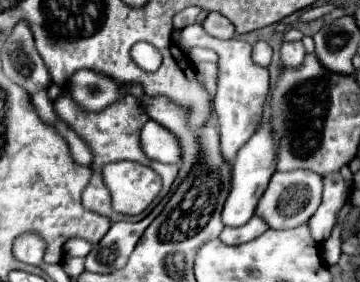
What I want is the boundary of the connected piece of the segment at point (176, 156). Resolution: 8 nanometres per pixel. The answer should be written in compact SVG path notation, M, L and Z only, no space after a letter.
M147 120L147 124L141 128L141 148L151 160L169 164L181 162L179 138L155 120Z

